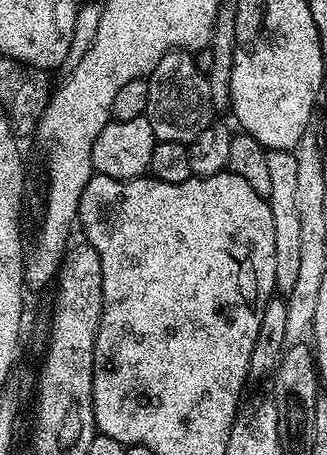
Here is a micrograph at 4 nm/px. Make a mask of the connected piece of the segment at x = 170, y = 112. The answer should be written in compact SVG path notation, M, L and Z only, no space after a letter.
M186 49L166 51L157 65L146 76L149 85L149 105L147 120L153 125L153 133L158 141L177 141L188 145L197 133L210 127L217 112L213 103L213 93L205 72L195 63L195 55Z

